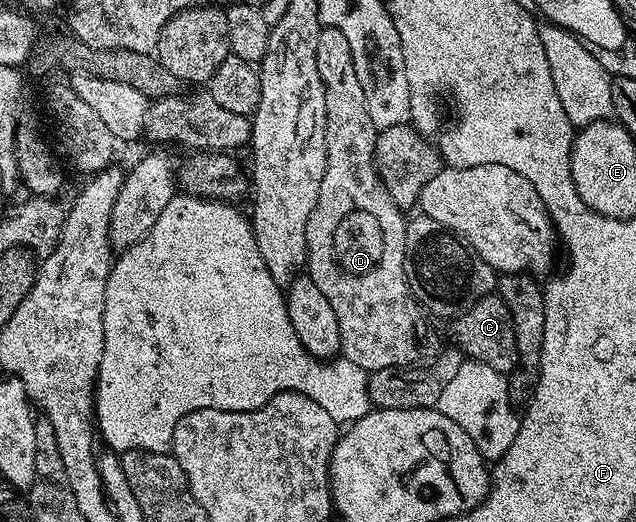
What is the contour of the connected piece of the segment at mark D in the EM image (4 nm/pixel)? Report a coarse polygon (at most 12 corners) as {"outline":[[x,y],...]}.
{"outline":[[344,32],[316,40],[309,278],[363,372],[431,357]]}

